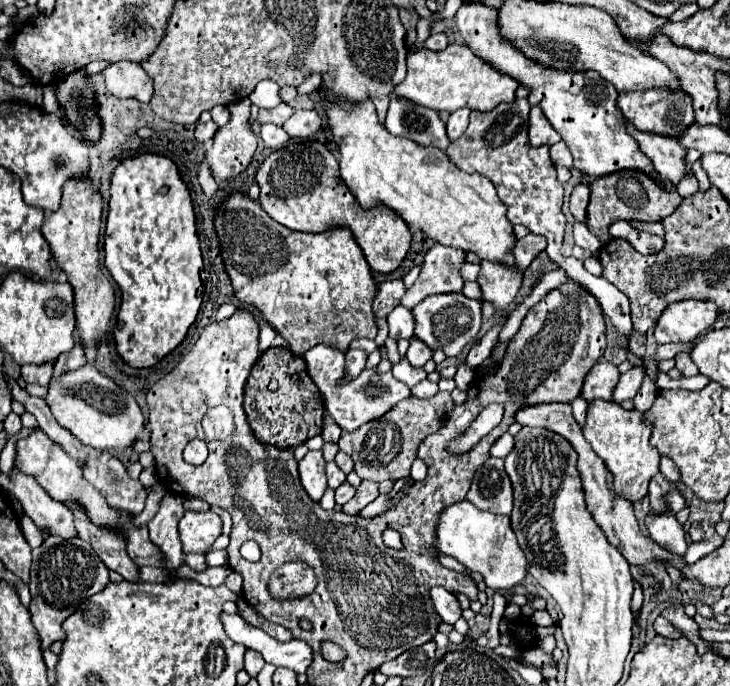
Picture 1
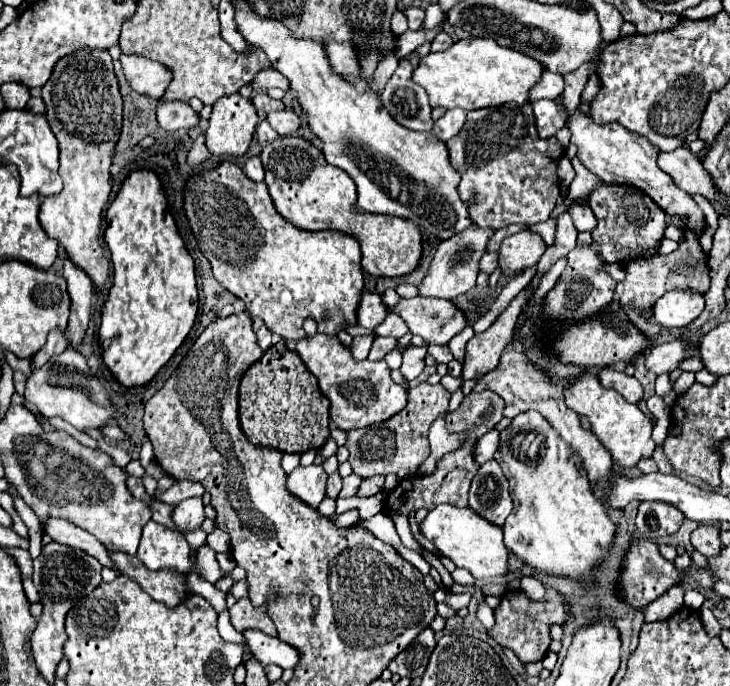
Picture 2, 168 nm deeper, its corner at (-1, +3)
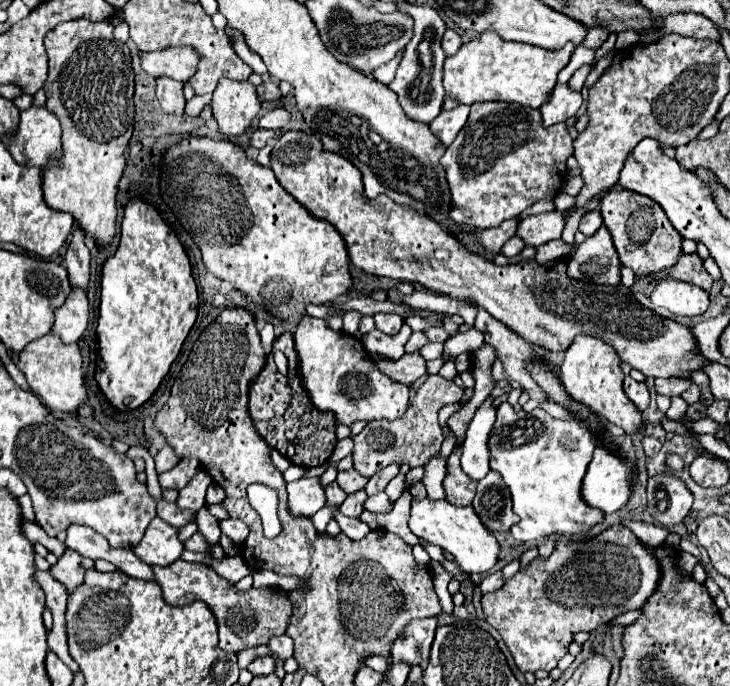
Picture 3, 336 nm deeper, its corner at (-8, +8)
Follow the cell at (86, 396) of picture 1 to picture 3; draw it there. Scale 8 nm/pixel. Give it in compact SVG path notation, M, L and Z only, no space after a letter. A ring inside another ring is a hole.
M52 332L42 336L42 340L30 342L18 354L18 368L26 374L26 380L34 394L38 394L46 406L60 412L76 412L88 400L88 390L84 384L84 370L82 370L82 356L78 344L64 344Z

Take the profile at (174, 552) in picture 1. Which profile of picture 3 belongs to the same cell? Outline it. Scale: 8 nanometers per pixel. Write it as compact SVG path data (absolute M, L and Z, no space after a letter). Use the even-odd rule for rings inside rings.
M156 516L146 528L144 538L138 546L134 546L132 552L146 564L168 566L182 556L184 544L178 538L178 528Z

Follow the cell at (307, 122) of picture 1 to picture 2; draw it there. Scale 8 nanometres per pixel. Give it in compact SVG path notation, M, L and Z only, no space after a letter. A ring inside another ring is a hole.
M283 109L283 111L275 111L275 113L269 113L267 115L267 121L269 125L283 137L283 135L293 135L297 129L299 129L299 117L289 111L289 109Z

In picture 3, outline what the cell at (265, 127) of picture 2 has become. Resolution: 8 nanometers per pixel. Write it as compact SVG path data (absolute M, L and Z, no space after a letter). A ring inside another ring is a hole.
M258 128L254 134L252 134L252 148L264 148L264 144L266 144L266 140L270 140L270 138L274 138L274 136L278 136L280 132L278 130L264 130L264 128Z

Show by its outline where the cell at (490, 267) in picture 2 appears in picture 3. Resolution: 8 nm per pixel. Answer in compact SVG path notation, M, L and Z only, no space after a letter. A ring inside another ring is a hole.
M512 236L504 246L502 246L502 250L500 250L500 254L504 254L506 258L514 258L516 254L520 254L520 250L524 248L524 244L522 244L522 240L518 238L518 236Z

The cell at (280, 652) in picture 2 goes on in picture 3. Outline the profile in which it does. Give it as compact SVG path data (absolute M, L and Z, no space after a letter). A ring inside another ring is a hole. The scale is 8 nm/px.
M282 634L282 636L272 636L268 642L268 648L280 658L280 660L288 660L294 656L294 642L290 640L290 636Z

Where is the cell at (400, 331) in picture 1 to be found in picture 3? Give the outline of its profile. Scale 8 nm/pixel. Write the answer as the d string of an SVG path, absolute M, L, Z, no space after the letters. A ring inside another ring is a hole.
M376 314L374 320L376 320L376 328L382 330L384 334L390 334L390 336L398 334L402 324L404 324L404 320L400 316L394 316L394 314Z

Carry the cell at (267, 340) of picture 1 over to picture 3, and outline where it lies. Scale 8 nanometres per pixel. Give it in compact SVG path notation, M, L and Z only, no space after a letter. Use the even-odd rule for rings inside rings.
M268 322L262 330L259 332L262 344L264 344L264 350L266 352L270 352L270 348L272 348L272 342L276 340L276 334L274 334L274 326Z

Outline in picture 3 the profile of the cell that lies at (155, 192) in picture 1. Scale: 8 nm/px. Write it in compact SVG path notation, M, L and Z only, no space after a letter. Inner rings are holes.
M132 198L124 208L122 236L114 256L108 258L102 270L100 292L100 318L98 318L98 344L104 360L104 370L96 376L106 398L118 408L142 406L168 374L172 362L180 354L180 348L198 316L198 286L192 276L190 258L180 244L174 230L164 222L160 212L142 198Z

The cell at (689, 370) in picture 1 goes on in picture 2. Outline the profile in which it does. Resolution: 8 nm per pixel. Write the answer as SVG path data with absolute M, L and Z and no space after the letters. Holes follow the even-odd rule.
M683 371L681 375L679 375L679 379L673 383L673 391L675 391L675 395L679 395L679 393L685 393L691 385L695 383L695 375L693 373L687 373L687 371Z

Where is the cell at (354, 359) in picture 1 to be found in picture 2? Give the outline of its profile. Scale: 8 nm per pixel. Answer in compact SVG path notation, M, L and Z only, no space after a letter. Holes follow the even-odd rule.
M359 335L359 337L353 337L349 349L357 361L363 361L369 355L371 343L373 343L373 335Z

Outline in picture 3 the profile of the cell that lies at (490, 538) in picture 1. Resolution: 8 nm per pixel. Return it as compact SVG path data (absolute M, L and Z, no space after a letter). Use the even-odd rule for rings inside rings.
M420 500L412 502L410 514L410 530L426 542L440 546L442 550L450 552L454 560L468 572L468 574L486 574L494 568L500 554L500 544L494 534L480 522L472 506L454 506L448 500Z

